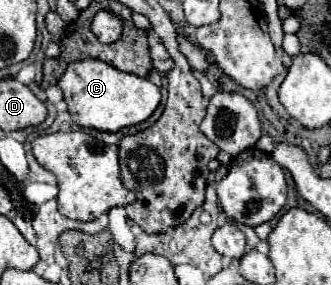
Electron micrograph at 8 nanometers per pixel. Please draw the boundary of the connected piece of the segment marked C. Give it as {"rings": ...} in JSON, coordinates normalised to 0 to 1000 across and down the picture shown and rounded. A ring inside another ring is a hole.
{"rings":[[[284,204],[218,218],[175,281],[175,302],[193,323],[218,421],[248,449],[290,449],[308,463],[356,463],[363,449],[423,435],[483,365],[483,309],[453,288],[453,274],[363,253],[344,232]]]}

